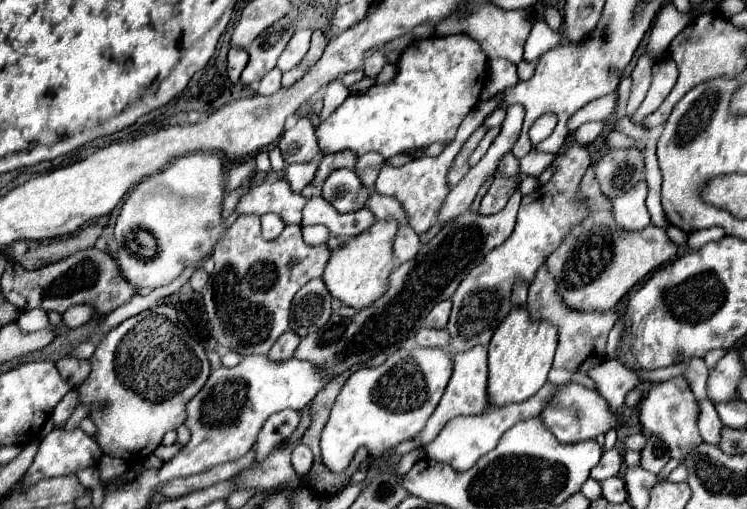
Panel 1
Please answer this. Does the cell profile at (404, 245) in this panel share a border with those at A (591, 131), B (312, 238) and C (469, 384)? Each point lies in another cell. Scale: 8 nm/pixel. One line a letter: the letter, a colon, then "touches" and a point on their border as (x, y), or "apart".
A: apart
B: apart
C: apart

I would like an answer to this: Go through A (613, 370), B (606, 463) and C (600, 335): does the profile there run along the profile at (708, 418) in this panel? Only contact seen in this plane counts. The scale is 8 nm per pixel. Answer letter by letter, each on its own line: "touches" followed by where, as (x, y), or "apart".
A: apart
B: apart
C: apart

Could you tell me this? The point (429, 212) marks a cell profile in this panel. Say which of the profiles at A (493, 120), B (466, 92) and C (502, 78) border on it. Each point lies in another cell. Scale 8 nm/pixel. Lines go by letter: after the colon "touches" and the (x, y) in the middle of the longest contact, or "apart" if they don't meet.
A: touches (488, 114)
B: touches (462, 122)
C: touches (488, 100)

